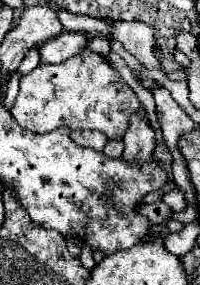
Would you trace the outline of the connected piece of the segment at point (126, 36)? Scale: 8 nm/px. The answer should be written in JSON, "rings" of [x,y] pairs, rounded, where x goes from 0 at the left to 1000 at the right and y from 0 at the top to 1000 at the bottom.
{"rings":[[[575,70],[555,84],[565,84],[565,133],[595,140],[725,239],[825,253],[765,189],[765,161],[735,161],[735,147],[755,147],[745,133],[775,133],[775,105],[745,84],[605,77],[605,70]]]}

